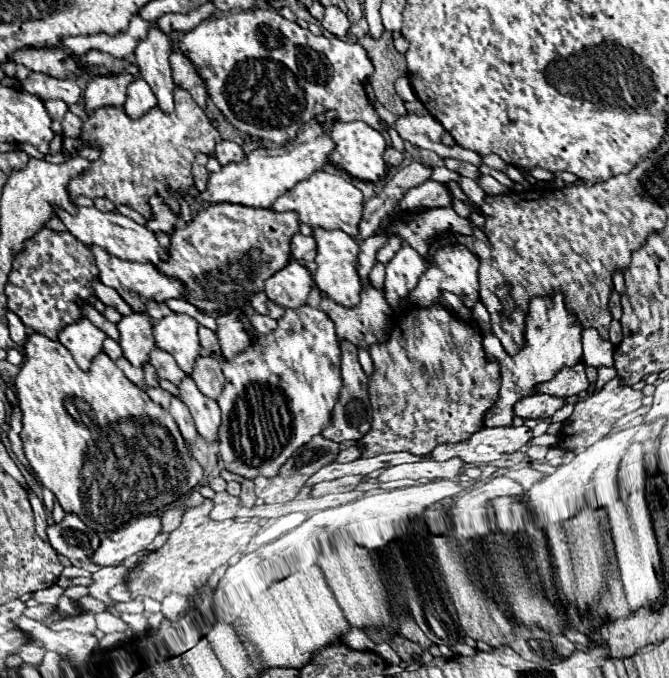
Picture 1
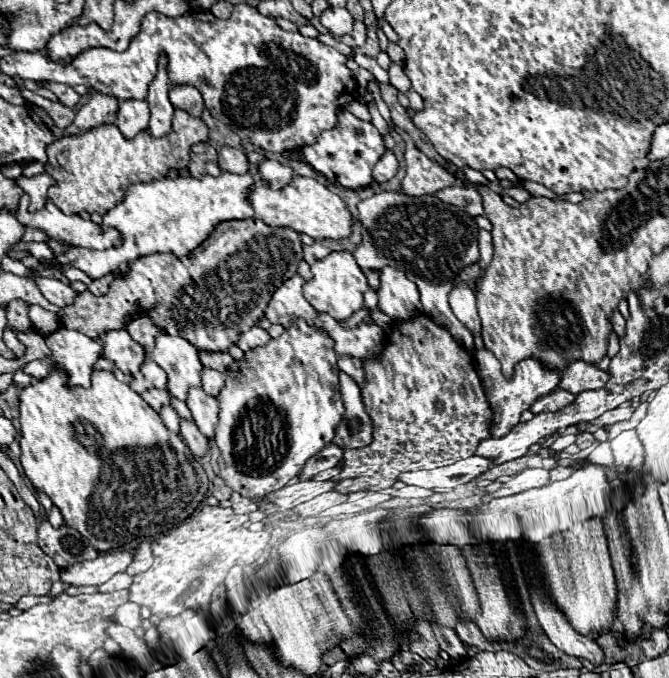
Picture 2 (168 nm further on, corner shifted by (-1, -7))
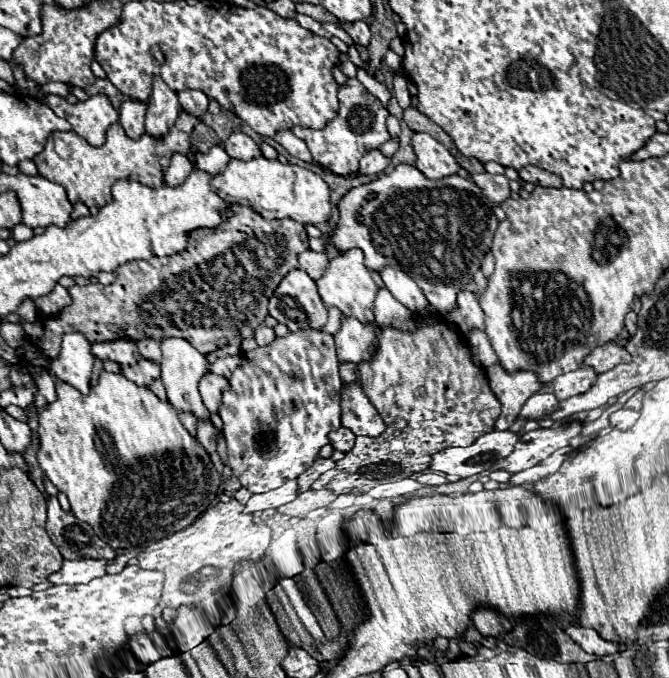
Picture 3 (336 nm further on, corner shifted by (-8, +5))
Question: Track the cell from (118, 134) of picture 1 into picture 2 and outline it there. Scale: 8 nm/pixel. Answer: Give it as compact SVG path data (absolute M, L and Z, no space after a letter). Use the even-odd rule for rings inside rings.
M175 110L173 130L161 138L153 138L145 130L133 140L127 140L113 124L93 128L81 136L63 136L46 149L49 160L45 164L45 172L55 180L47 196L65 214L79 214L81 210L105 214L113 204L121 202L129 184L143 182L143 172L149 172L155 180L161 174L165 176L171 168L185 170L189 166L191 146L207 142L207 134L209 130L201 118L189 116L185 110Z

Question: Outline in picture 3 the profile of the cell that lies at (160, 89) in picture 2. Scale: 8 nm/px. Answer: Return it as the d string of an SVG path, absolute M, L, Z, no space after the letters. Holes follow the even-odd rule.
M154 76L154 90L146 110L146 132L150 136L164 136L182 112L178 96L160 76Z

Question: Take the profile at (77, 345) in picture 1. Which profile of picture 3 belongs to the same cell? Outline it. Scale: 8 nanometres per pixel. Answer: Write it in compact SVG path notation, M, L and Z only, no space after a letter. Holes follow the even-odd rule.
M82 332L64 334L62 350L56 360L52 360L50 376L56 376L62 382L72 384L82 394L88 394L88 382L92 376L94 356L90 352L92 344L88 344Z

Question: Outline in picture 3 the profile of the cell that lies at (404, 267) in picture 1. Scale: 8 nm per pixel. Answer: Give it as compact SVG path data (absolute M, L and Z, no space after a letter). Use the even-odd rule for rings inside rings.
M386 266L382 272L380 272L386 288L392 292L392 296L404 304L408 310L416 312L416 310L424 310L428 306L428 300L424 296L424 292L420 292L420 286L406 274L402 272L400 268L392 268L392 266Z

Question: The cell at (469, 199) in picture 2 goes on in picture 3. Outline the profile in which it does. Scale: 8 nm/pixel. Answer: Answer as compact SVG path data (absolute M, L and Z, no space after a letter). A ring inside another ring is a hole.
M468 174L468 178L484 192L486 200L492 200L492 204L502 204L510 196L508 178L504 174Z

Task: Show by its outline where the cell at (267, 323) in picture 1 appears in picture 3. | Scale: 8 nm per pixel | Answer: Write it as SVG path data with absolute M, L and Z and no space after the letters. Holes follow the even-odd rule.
M260 324L260 326L254 330L254 338L256 338L256 342L258 342L260 346L264 346L264 344L270 344L270 342L276 338L276 334L274 334L274 330L268 328L266 324Z

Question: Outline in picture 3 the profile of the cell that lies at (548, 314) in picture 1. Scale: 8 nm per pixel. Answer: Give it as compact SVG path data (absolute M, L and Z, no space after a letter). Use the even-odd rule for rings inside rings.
M498 362L492 364L490 368L486 368L486 376L488 376L492 392L496 394L496 398L502 404L502 414L498 416L498 420L494 424L496 430L508 430L512 426L512 422L520 416L524 402L532 394L540 392L544 386L534 372L522 370L522 372L510 374Z

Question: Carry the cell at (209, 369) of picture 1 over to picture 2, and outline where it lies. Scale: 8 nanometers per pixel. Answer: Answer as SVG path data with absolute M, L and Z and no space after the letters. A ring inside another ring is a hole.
M203 368L203 372L201 372L201 382L203 390L209 392L211 396L217 396L219 390L225 386L223 374L219 374L217 370L211 370L211 368Z

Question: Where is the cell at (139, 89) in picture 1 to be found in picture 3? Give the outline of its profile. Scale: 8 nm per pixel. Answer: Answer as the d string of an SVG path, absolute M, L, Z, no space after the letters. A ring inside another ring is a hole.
M124 100L120 106L120 124L124 126L126 134L130 138L138 138L144 134L144 114L146 114L146 104L140 100Z

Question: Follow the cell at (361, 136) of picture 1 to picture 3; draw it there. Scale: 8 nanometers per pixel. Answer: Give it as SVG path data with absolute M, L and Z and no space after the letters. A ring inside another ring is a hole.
M350 78L346 86L338 88L338 100L340 100L338 116L330 120L326 128L310 130L302 126L294 126L292 132L294 136L298 136L308 144L308 150L312 152L314 162L318 162L322 168L340 176L352 176L352 174L358 174L360 158L366 152L380 148L386 140L390 140L390 134L386 130L388 110L356 78Z

